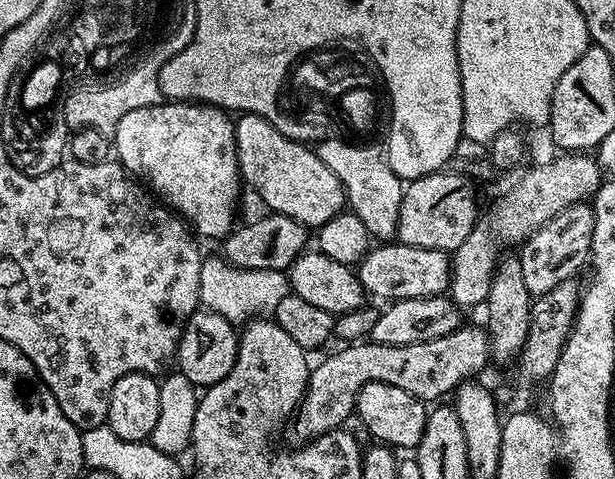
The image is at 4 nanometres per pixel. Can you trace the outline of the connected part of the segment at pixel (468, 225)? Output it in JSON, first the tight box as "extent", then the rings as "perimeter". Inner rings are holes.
{"extent":[397,172,478,252],"perimeter":[[[438,172],[422,178],[414,178],[404,187],[405,195],[399,208],[399,224],[397,225],[397,238],[400,245],[452,252],[459,248],[459,244],[463,244],[463,240],[469,238],[469,233],[473,231],[473,227],[478,225],[477,194],[473,191],[472,186],[474,183],[461,172],[445,173]]]}

